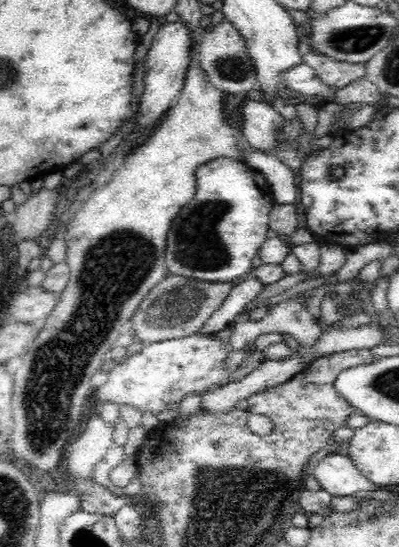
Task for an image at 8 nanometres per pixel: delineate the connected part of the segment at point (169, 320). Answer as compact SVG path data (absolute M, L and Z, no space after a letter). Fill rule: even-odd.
M168 274L147 292L146 298L141 301L131 316L135 340L141 340L149 345L162 340L193 335L222 307L230 290L232 290L230 282L207 282Z

